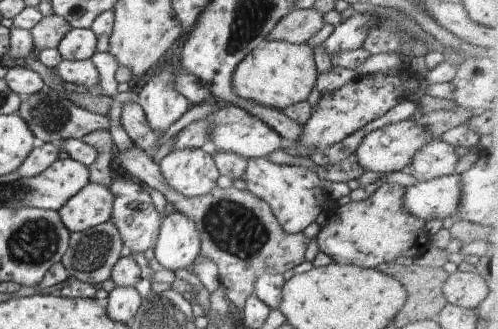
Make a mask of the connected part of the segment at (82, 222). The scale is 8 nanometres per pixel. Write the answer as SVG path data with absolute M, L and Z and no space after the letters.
M88 182L59 209L70 232L81 232L111 219L114 194L107 185Z

